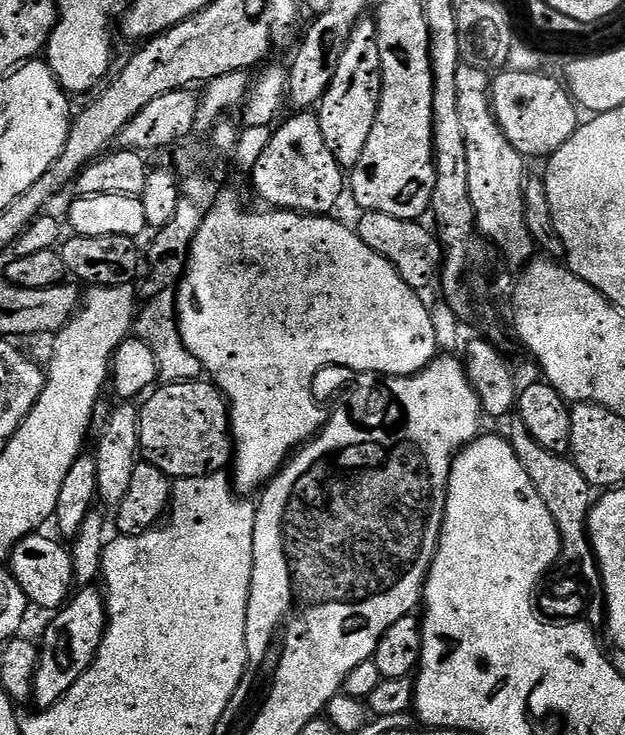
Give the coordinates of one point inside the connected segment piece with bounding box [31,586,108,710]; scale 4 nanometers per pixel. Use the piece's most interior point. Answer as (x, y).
(71, 642)

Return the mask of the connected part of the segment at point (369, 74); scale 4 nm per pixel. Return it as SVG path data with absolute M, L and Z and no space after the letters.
M353 38L344 51L342 62L330 82L324 97L318 105L318 115L322 126L322 138L330 146L330 154L346 170L356 167L358 158L362 158L362 149L370 130L374 130L374 118L378 114L382 74L380 73L380 55L375 39L360 40Z

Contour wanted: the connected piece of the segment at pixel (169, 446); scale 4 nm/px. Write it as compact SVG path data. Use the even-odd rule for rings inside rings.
M204 378L161 383L144 402L140 408L140 450L147 463L158 466L158 470L176 480L211 476L214 472L224 472L227 464L229 467L234 456L230 409L223 392L215 384Z

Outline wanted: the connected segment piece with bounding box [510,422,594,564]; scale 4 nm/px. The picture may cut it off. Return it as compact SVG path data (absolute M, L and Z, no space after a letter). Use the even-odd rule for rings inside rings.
M519 422L513 423L510 439L514 450L518 454L518 462L526 466L526 474L530 474L530 482L534 482L534 490L542 494L542 502L550 510L550 514L556 523L556 529L560 535L560 549L567 557L583 562L594 559L592 554L592 541L588 534L588 517L594 503L594 489L590 482L578 470L578 466L572 463L567 455L552 452L549 448L543 448L535 438L526 430L526 426Z

